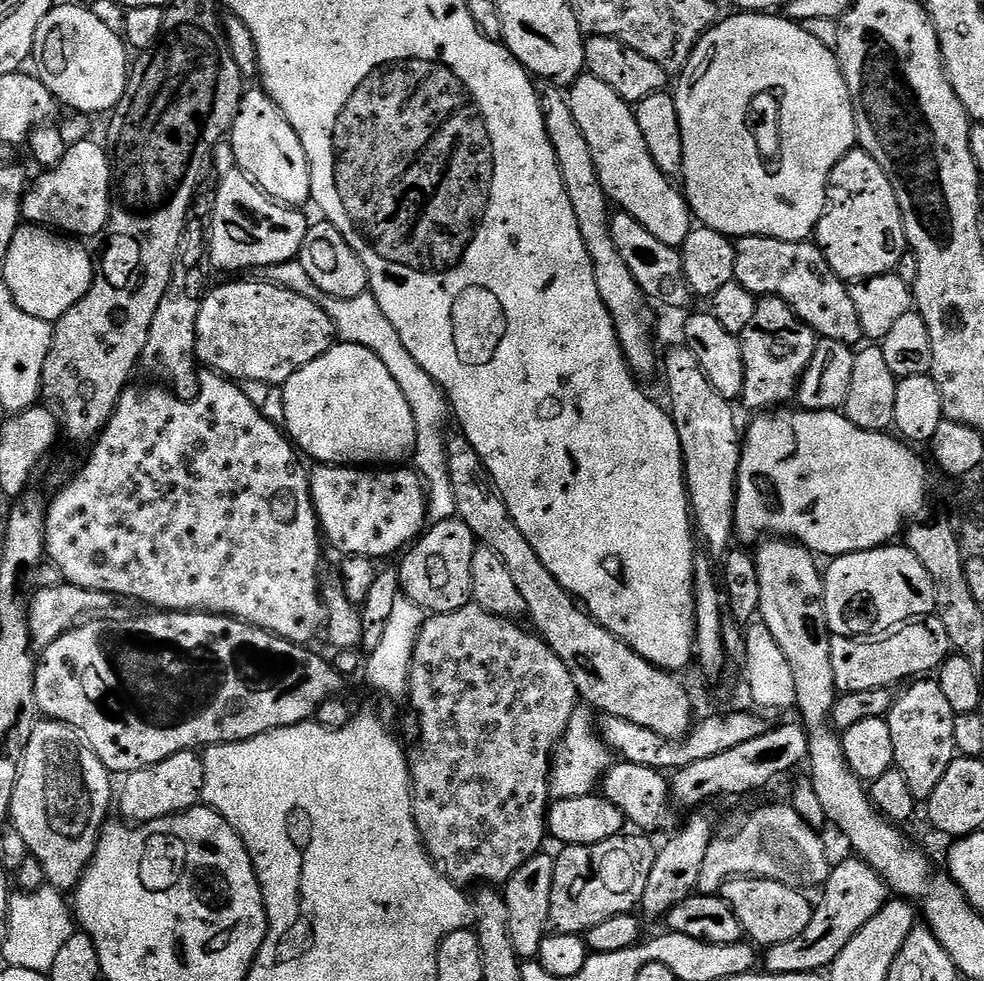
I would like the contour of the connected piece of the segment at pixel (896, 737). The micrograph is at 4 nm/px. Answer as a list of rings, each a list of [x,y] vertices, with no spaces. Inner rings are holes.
[[[920,678],[909,683],[904,690],[901,696],[899,693],[893,699],[886,717],[890,726],[890,742],[894,746],[892,763],[902,778],[906,778],[910,794],[914,794],[917,802],[926,802],[930,794],[934,794],[938,782],[942,782],[942,774],[946,774],[946,770],[950,770],[958,758],[954,746],[956,712],[950,710],[950,702],[942,695],[939,679]]]

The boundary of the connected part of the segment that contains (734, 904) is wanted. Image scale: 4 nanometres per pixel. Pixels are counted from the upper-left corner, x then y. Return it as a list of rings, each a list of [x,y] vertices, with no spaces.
[[[735,876],[725,881],[719,895],[723,896],[730,910],[734,910],[734,914],[742,922],[745,937],[753,945],[767,946],[790,942],[790,938],[798,938],[798,934],[802,934],[802,930],[810,926],[814,904],[802,892],[799,887],[766,877]]]

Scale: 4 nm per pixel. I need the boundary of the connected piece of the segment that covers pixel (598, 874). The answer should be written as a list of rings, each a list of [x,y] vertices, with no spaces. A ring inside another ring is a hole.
[[[621,834],[610,838],[606,842],[598,842],[597,844],[587,844],[586,846],[574,846],[569,844],[559,849],[560,853],[555,853],[554,859],[554,886],[550,894],[550,918],[548,923],[552,932],[561,932],[562,934],[587,934],[594,926],[598,926],[598,922],[606,922],[606,918],[614,918],[618,914],[626,914],[632,912],[637,907],[642,898],[642,894],[646,890],[646,881],[650,878],[650,869],[654,866],[654,858],[656,857],[658,848],[654,843],[651,844],[649,837],[644,834],[632,834],[636,836],[628,836],[629,834]]]

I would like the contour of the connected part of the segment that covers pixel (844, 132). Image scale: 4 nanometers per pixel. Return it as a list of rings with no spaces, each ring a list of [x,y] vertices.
[[[737,11],[736,16],[717,19],[716,25],[709,32],[702,34],[694,46],[686,66],[678,74],[680,80],[674,87],[678,106],[678,126],[682,130],[682,191],[695,219],[703,227],[713,228],[722,234],[739,238],[742,236],[769,236],[779,240],[808,240],[815,233],[816,223],[822,218],[828,206],[828,179],[846,153],[857,147],[856,111],[852,105],[852,95],[840,69],[833,49],[822,46],[814,34],[804,29],[803,23],[788,19],[784,14],[766,12]]]

